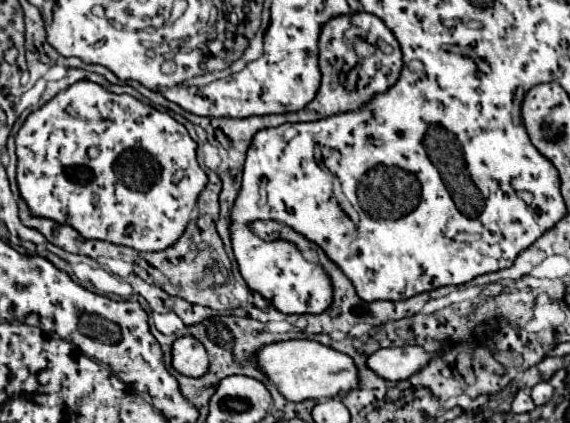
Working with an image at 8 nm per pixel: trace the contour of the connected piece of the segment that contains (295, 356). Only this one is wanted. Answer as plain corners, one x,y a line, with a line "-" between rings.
291,339
265,345
257,351
257,363
265,375
277,385
279,393
287,401
305,401
305,399
323,399
345,395
351,389
359,387
359,373
353,359
341,351
335,351
323,343
309,339

